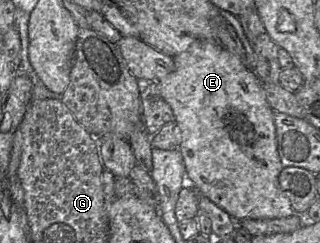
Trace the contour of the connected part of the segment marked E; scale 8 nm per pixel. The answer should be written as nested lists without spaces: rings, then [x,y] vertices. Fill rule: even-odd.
[[[201,40],[194,42],[186,51],[173,57],[174,70],[160,79],[151,83],[157,83],[162,97],[170,105],[175,123],[180,133],[180,144],[178,149],[181,151],[187,173],[187,185],[192,187],[198,194],[206,196],[218,207],[225,210],[235,221],[243,219],[274,219],[287,218],[295,212],[292,208],[289,198],[281,191],[278,184],[278,176],[284,166],[281,163],[276,140],[276,129],[274,123],[274,110],[266,99],[263,84],[256,76],[254,71],[238,57],[224,49],[217,41]]]

